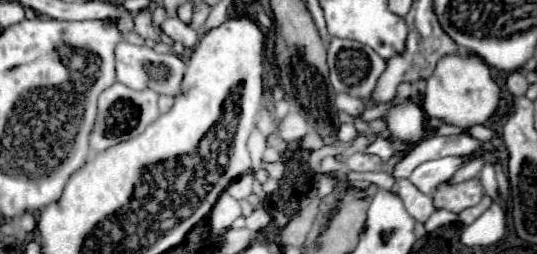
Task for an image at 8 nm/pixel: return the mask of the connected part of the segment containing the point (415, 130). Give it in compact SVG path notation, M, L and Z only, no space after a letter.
M413 100L391 108L385 114L385 120L387 120L387 126L389 126L391 136L393 136L391 142L385 138L377 138L365 150L369 154L381 156L383 160L389 160L393 154L405 152L409 146L413 146L415 142L419 142L427 134L425 114Z

